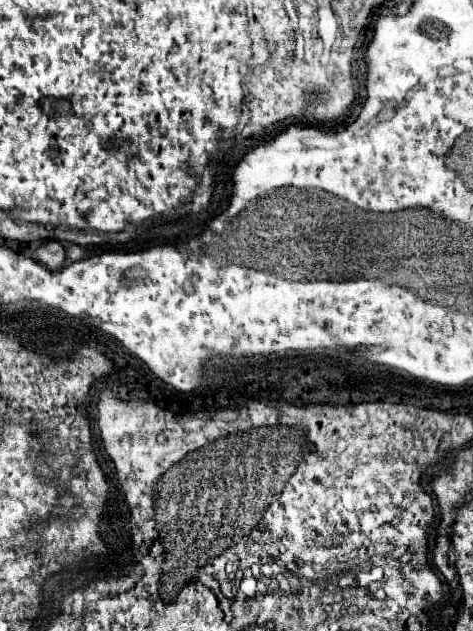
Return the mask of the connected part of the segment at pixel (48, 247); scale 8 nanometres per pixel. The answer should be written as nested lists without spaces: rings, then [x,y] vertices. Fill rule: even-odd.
[[[49,240],[45,244],[41,244],[35,250],[35,260],[39,260],[43,266],[47,266],[49,270],[59,270],[65,262],[65,252],[63,246],[57,240]]]

